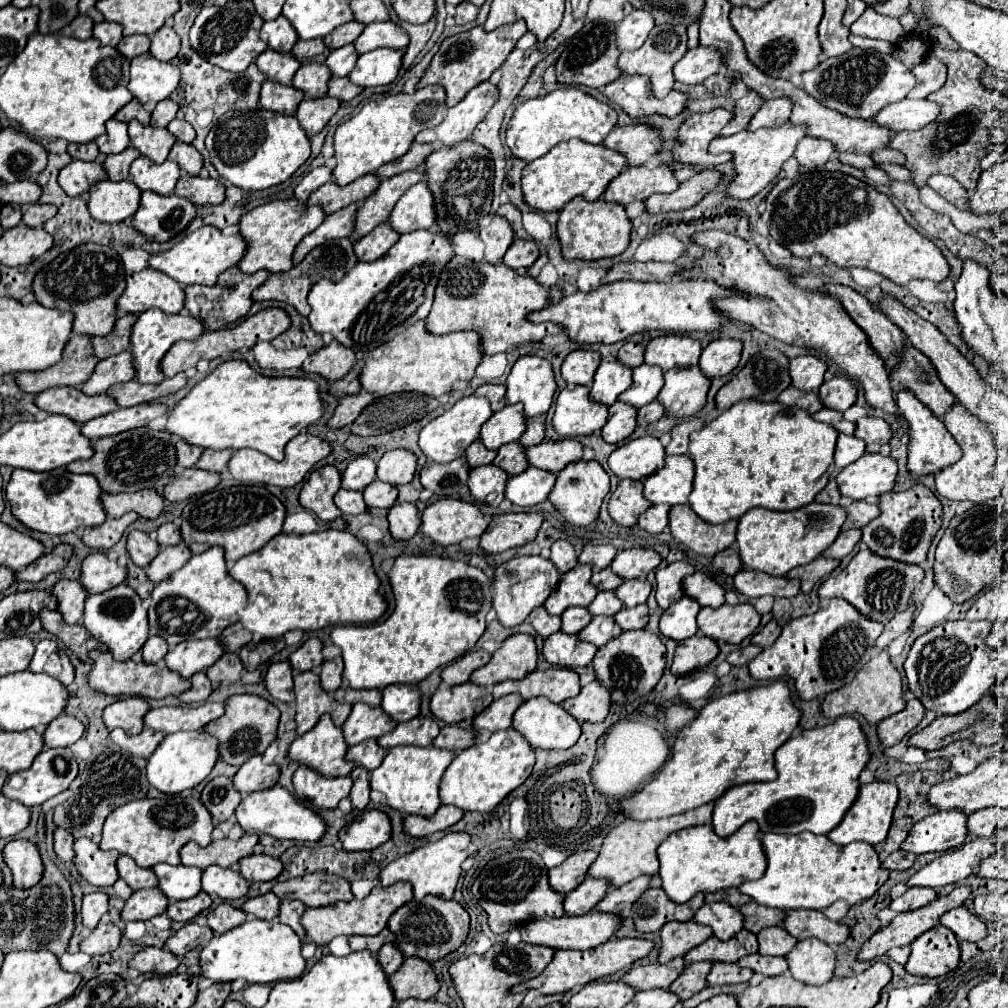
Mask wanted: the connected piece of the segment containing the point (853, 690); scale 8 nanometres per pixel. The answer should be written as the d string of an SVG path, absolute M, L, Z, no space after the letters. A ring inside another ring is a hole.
M882 650L856 674L856 678L850 684L846 684L844 688L840 688L836 692L830 692L824 698L820 712L824 718L838 718L844 714L862 714L868 720L868 724L878 724L886 716L902 712L902 708L904 708L902 678L896 672L896 668L890 664L888 652Z

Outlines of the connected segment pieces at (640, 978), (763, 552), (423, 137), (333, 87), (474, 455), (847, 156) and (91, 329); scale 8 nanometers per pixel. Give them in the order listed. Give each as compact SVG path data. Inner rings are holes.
M674 958L668 964L648 964L648 966L634 966L628 974L624 974L622 982L632 986L634 990L648 990L648 988L668 988L678 974L684 970L684 960Z
M810 502L804 508L792 512L754 508L738 520L738 554L744 562L744 568L760 570L770 576L786 576L792 568L816 560L836 540L844 520L846 512L842 506L820 502Z
M482 82L476 88L472 88L456 106L448 108L448 114L444 122L432 130L422 130L416 136L416 142L430 144L430 142L442 142L444 146L452 148L472 136L472 130L476 124L488 114L488 110L494 106L498 98L498 88L490 82Z
M332 76L330 82L328 82L328 96L338 98L338 100L352 100L352 98L358 96L362 90L364 90L364 88L352 84L348 76L344 76L344 78Z
M476 440L476 444L472 444L472 448L468 448L468 452L464 456L468 458L468 464L472 468L476 468L482 464L492 464L492 460L496 458L496 450L488 450L488 448L484 448L484 444L480 440Z
M850 152L838 153L838 159L846 164L850 164L856 168L874 168L875 163L868 155L854 154Z
M92 242L56 256L36 274L32 282L32 292L38 304L72 312L72 332L88 336L106 336L108 332L112 332L116 322L116 300L120 298L124 288L126 278L118 252L110 246Z

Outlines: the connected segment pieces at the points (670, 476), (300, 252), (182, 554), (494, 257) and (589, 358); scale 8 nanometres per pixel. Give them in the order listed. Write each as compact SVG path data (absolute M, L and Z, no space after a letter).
M688 454L666 456L666 466L644 480L644 496L652 504L684 504L692 492L694 464Z
M350 204L350 208L344 208L342 212L334 212L334 214L326 216L324 222L298 244L298 248L294 252L294 266L300 264L312 248L316 248L328 240L334 240L334 238L346 238L354 228L356 208L358 208L356 204Z
M180 542L174 544L172 548L164 548L160 550L160 554L152 560L152 564L146 568L146 574L152 582L162 582L166 580L174 570L178 570L180 566L184 566L188 562L188 558L192 558L190 548Z
M492 216L480 226L480 238L482 238L484 246L486 246L484 260L488 264L498 264L504 258L510 244L512 244L514 232L512 232L510 224L504 218Z
M580 348L566 356L566 360L562 364L562 378L568 384L590 386L598 366L600 366L600 354L594 350Z

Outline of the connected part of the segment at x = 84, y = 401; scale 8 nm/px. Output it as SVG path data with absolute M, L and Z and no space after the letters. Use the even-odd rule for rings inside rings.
M70 386L48 388L36 396L34 404L48 414L62 414L78 424L84 424L92 418L98 418L118 408L114 400L106 394L84 396L78 388Z

